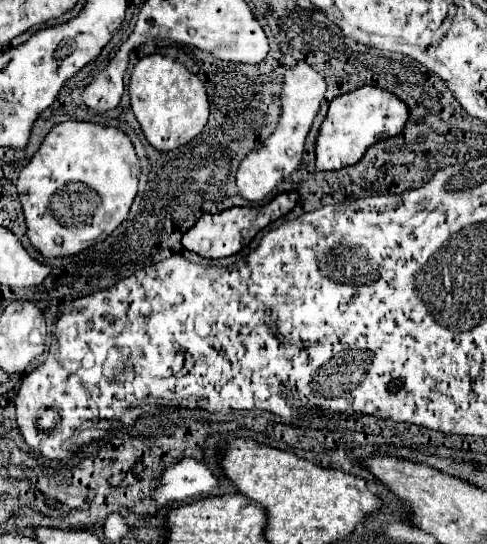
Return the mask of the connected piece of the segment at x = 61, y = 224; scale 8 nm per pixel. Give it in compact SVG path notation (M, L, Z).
M77 120L53 126L35 156L23 166L17 180L31 244L45 256L71 256L87 246L93 246L95 242L103 242L127 218L137 194L139 176L139 156L131 138L121 128Z

